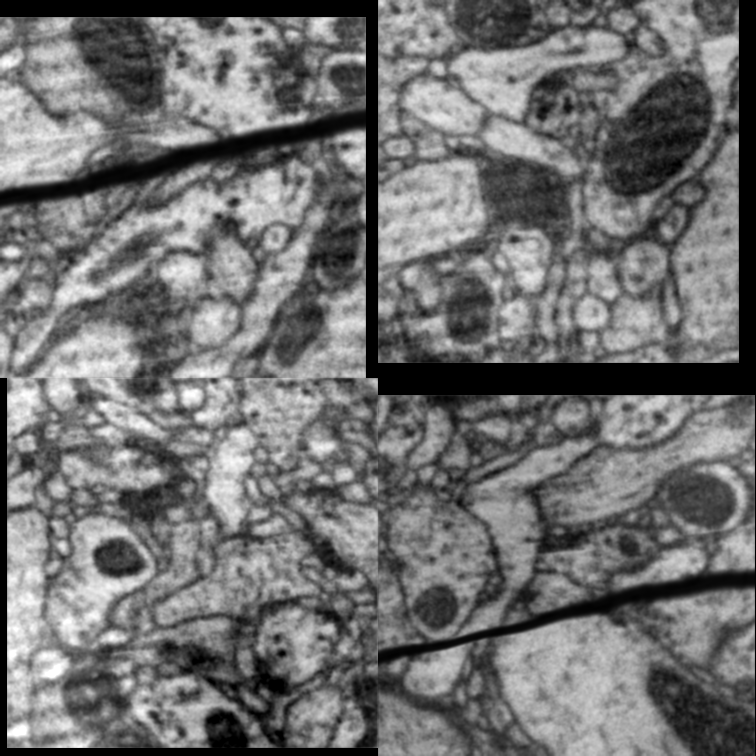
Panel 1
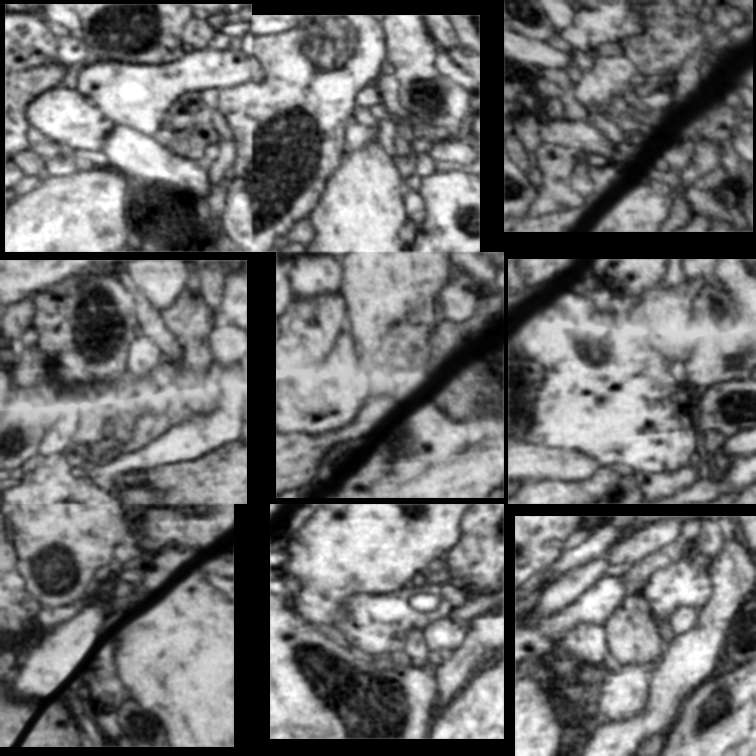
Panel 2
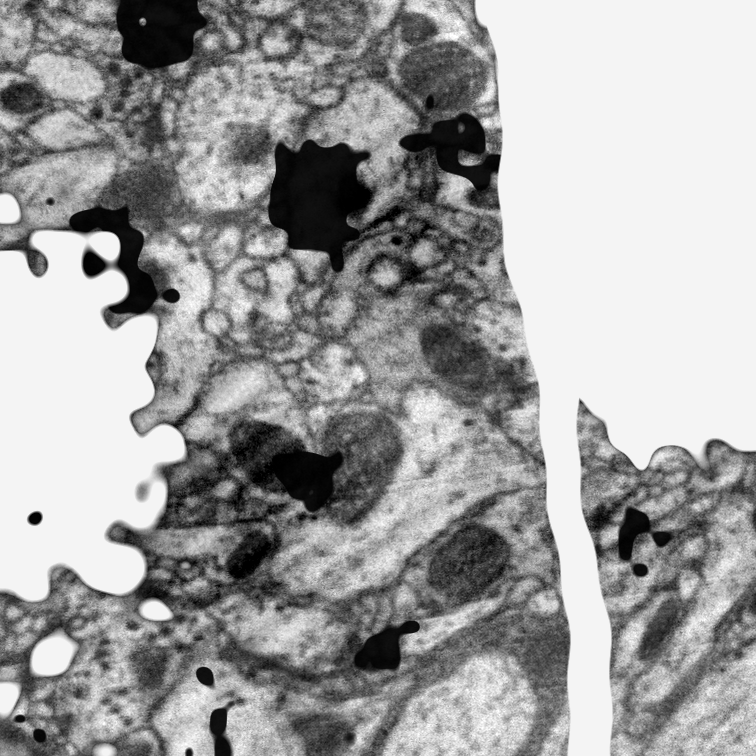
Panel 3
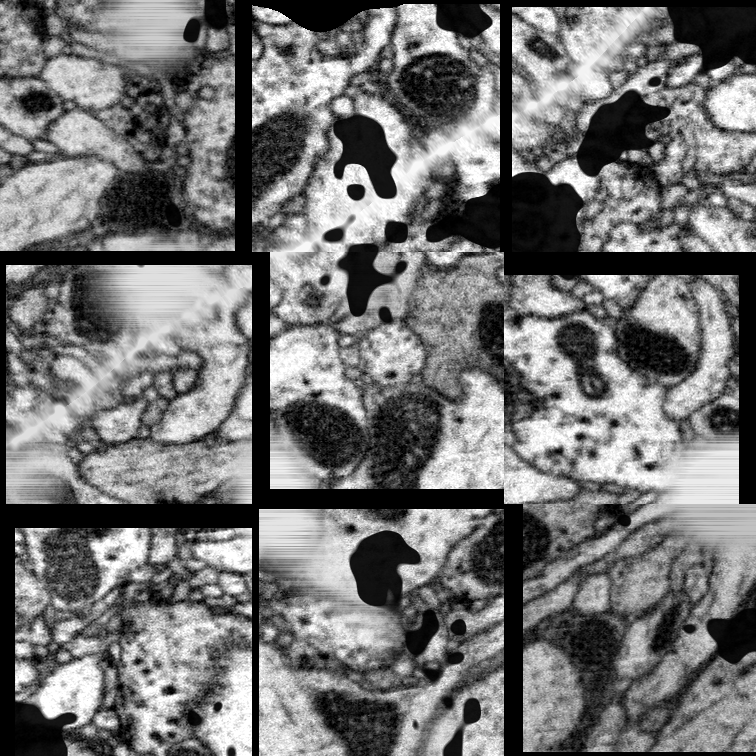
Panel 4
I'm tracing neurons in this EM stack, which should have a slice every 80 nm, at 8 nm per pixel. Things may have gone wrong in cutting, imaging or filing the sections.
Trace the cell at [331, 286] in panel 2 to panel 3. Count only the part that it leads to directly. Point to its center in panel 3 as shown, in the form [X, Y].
[272, 243]

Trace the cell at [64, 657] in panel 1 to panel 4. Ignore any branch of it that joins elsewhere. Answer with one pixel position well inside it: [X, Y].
[444, 252]

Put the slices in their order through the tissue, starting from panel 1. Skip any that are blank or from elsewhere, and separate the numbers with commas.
1, 2, 4, 3

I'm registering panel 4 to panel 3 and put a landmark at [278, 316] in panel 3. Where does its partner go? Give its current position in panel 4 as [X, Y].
[335, 289]

